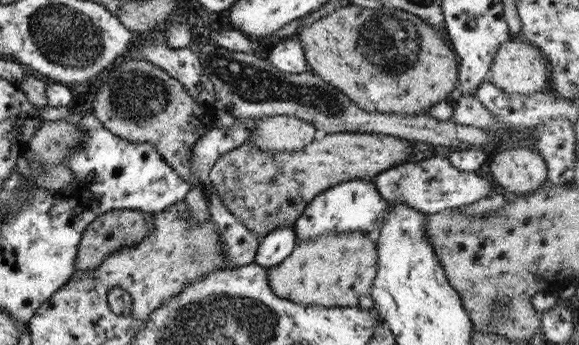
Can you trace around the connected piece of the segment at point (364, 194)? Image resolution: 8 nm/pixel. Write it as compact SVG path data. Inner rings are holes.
M355 178L339 182L322 190L314 196L311 202L292 224L296 242L306 238L315 238L329 231L332 232L361 232L367 235L371 242L377 242L378 230L386 221L388 208L385 201L373 186L373 178Z

